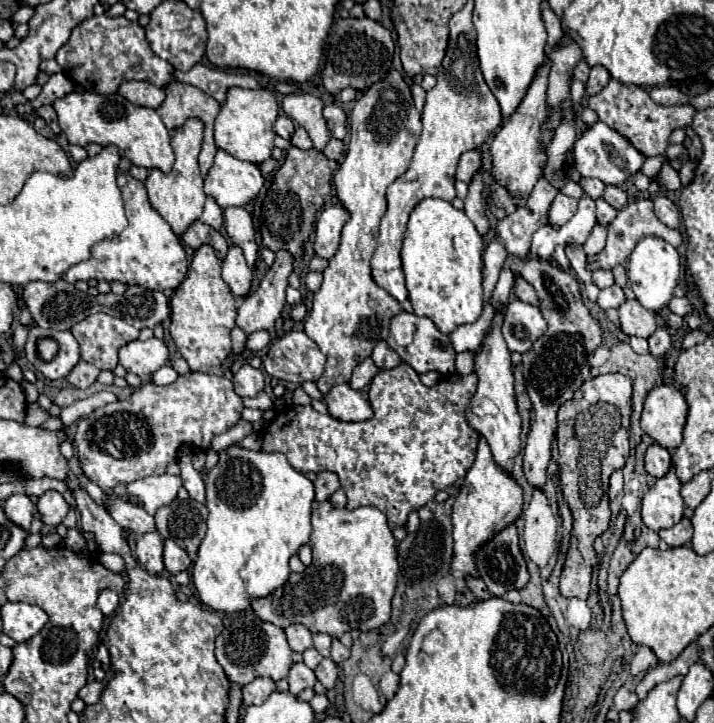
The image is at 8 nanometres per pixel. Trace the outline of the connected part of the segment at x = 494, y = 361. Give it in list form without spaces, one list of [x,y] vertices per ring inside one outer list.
[[[504,313],[494,315],[492,321],[492,331],[490,335],[484,339],[480,353],[474,357],[474,365],[476,365],[476,375],[478,375],[478,391],[474,393],[470,407],[466,409],[466,419],[468,425],[488,441],[492,457],[496,461],[496,465],[508,471],[508,461],[512,457],[516,457],[522,449],[522,441],[520,441],[520,415],[516,409],[516,395],[514,395],[514,375],[512,375],[512,363],[510,363],[510,351],[506,347],[506,341],[500,333],[500,325],[502,325]]]

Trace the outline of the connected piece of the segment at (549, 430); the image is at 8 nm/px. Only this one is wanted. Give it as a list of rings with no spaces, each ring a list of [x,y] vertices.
[[[528,255],[526,259],[510,259],[506,257],[506,265],[520,277],[524,277],[538,293],[540,297],[540,311],[548,323],[548,331],[534,343],[534,347],[522,355],[522,367],[524,367],[524,377],[526,377],[526,389],[528,395],[532,399],[532,407],[534,407],[534,421],[532,421],[532,429],[528,433],[528,441],[524,447],[524,475],[528,479],[528,483],[532,487],[542,489],[546,483],[546,467],[550,461],[550,441],[552,435],[556,431],[556,411],[564,401],[570,401],[574,391],[586,381],[590,379],[590,355],[594,353],[594,349],[602,343],[602,331],[600,325],[596,323],[596,319],[590,315],[588,307],[582,301],[580,295],[580,283],[572,273],[566,273],[564,269],[560,269],[558,265],[538,259],[536,255]]]

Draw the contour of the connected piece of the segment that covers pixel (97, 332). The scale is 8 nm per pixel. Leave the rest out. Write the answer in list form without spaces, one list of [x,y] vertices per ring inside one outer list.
[[[94,313],[72,327],[72,335],[80,343],[80,355],[84,361],[98,369],[114,369],[118,363],[118,349],[138,339],[138,329],[124,319],[110,317],[106,313]]]

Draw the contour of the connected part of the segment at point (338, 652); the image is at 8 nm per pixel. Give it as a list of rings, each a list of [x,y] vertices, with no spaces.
[[[332,639],[332,661],[334,663],[340,663],[340,661],[344,661],[344,659],[348,659],[348,655],[350,655],[350,649],[346,649],[338,639]]]

